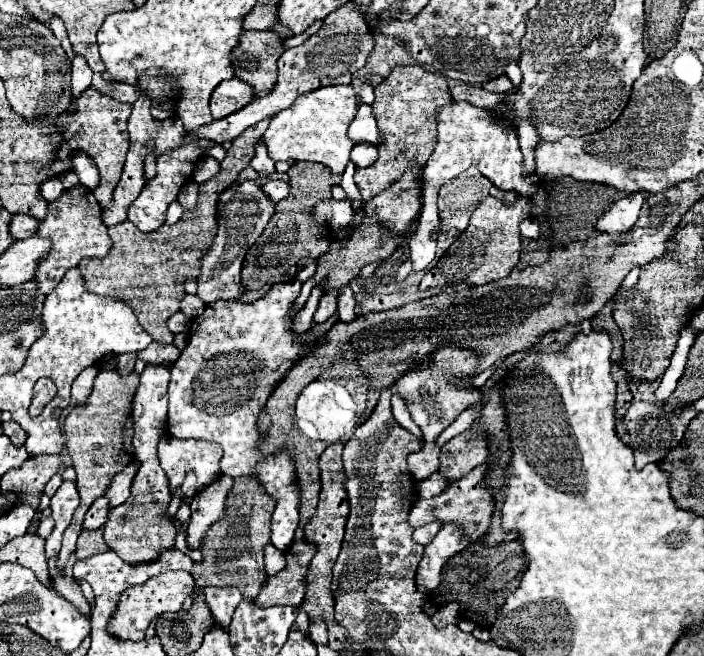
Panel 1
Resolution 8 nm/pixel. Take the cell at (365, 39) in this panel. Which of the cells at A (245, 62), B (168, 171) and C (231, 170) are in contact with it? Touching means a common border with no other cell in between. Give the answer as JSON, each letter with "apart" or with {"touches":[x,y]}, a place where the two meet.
{"A":{"touches":[278,70]},"B":{"touches":[204,138]},"C":{"touches":[248,127]}}

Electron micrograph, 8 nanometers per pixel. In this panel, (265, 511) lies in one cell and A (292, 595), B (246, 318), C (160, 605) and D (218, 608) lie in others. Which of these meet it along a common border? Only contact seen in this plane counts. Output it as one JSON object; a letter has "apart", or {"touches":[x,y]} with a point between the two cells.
{"A":{"touches":[261,588]},"B":{"touches":[268,494]},"C":{"touches":[193,579]},"D":{"touches":[236,588]}}

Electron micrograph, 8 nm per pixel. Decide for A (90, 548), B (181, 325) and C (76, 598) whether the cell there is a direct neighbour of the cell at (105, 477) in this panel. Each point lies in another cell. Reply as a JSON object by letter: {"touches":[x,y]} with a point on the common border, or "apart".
{"A":{"touches":[77,540]},"B":"apart","C":{"touches":[58,564]}}

